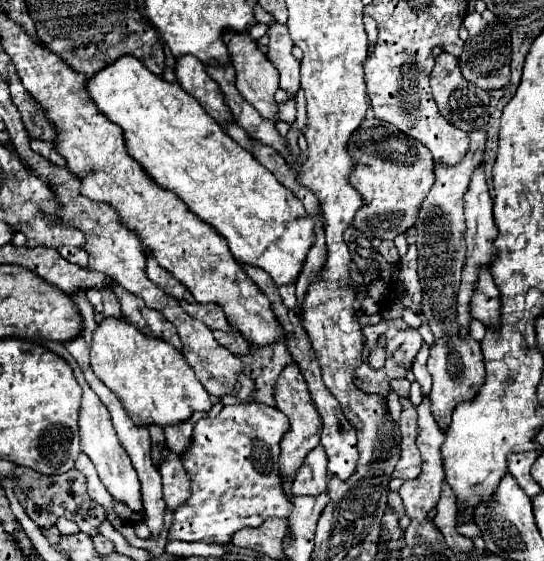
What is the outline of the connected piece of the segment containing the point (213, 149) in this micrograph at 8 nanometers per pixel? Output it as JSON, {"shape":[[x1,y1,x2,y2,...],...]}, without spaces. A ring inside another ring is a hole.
{"shape":[[121,57,113,65,105,67,97,75,87,79,87,89,95,105,113,123,123,129,127,139,127,153,143,165,145,173,163,189,173,191,199,219,209,223,229,245,233,257,239,263,255,265,267,271,277,287,293,285,303,269,305,257,315,243,313,217,301,207,301,201,277,183,275,175,253,159,253,155,237,145,221,125,181,89,179,83,167,83,163,77,153,75,135,57]]}

